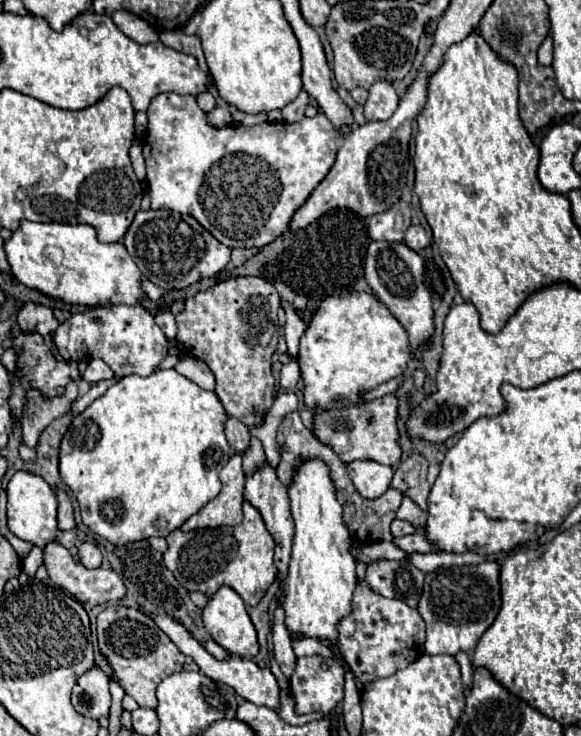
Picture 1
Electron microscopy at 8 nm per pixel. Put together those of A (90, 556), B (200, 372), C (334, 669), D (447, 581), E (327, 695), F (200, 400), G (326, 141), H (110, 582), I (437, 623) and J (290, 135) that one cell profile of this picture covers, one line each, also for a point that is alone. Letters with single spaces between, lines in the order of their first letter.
A
B
C E
D I
F
G J
H

